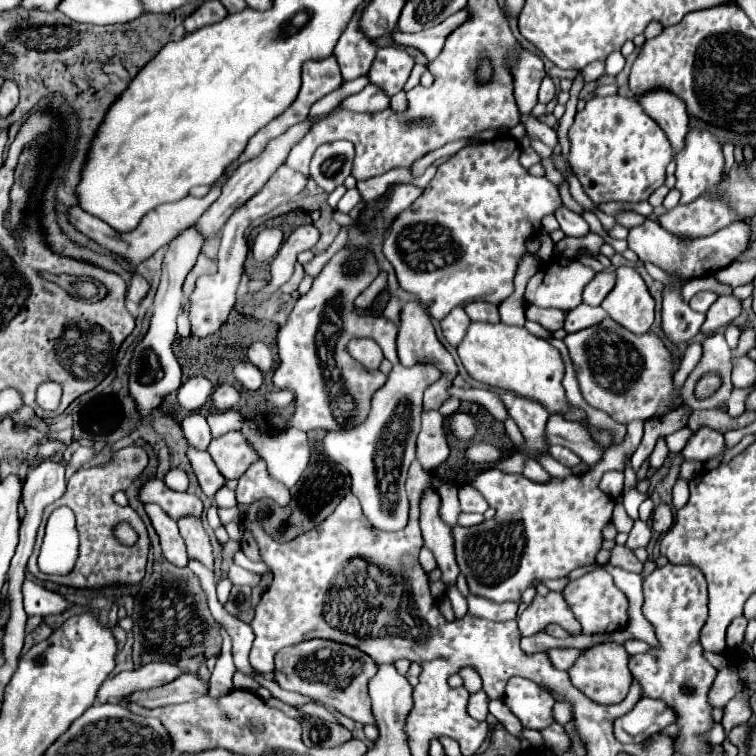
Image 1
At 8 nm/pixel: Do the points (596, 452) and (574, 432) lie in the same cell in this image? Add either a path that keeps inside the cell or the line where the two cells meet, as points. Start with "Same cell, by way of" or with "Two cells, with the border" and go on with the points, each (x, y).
Same cell, by way of (585, 445)

